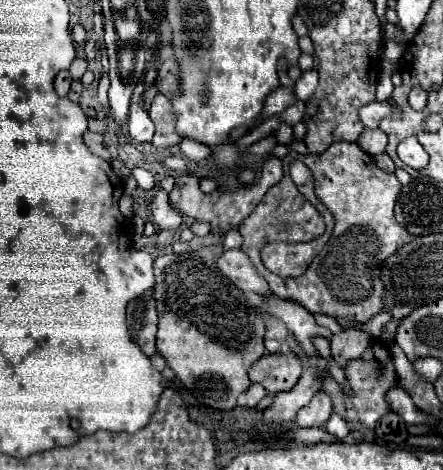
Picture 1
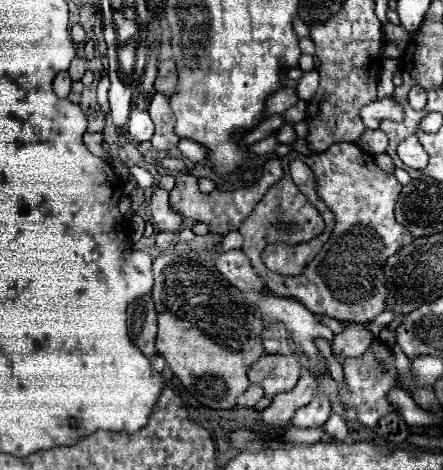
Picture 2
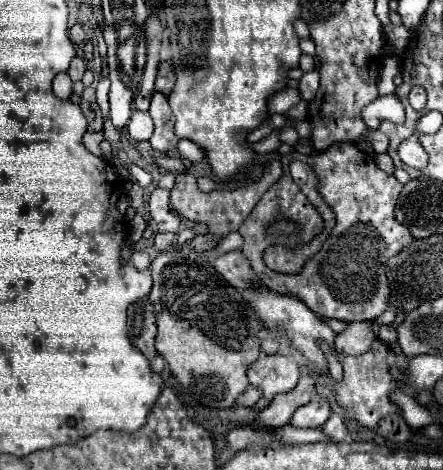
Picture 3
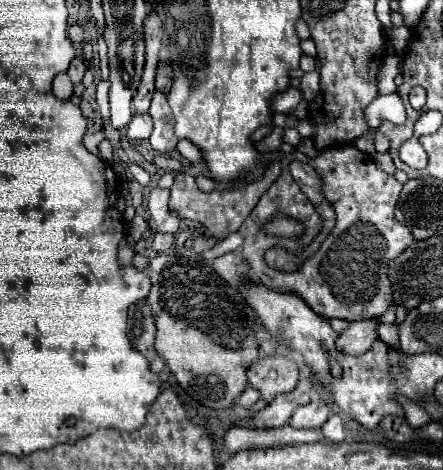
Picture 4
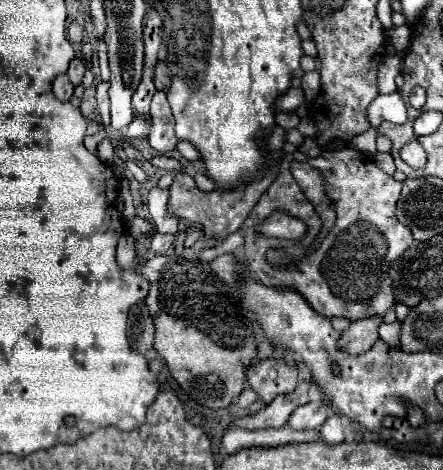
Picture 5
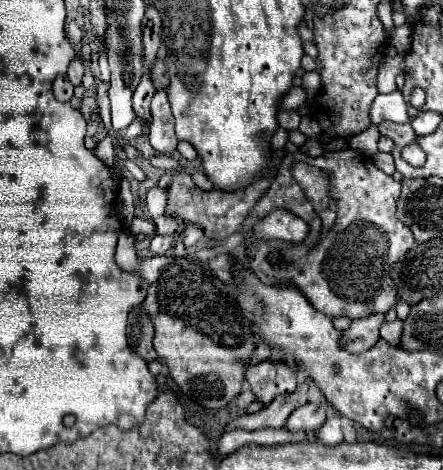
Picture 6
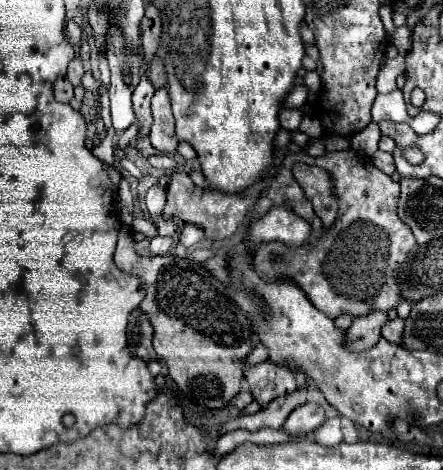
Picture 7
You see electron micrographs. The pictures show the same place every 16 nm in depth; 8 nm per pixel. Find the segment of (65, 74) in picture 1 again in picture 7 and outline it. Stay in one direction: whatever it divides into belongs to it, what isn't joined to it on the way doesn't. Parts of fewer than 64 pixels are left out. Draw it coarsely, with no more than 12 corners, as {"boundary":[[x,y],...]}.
{"boundary":[[64,76],[54,82],[58,102],[70,102],[72,84]]}

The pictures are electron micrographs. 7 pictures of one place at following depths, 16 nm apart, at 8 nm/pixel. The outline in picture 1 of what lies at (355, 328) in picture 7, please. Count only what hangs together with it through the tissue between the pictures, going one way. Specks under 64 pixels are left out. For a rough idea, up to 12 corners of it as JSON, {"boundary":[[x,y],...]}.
{"boundary":[[354,328],[332,334],[332,358],[344,370],[372,338]]}

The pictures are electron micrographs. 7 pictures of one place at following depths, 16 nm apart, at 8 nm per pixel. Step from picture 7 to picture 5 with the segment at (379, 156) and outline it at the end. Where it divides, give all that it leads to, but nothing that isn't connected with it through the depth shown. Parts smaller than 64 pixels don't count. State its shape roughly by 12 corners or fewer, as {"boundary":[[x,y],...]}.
{"boundary":[[374,154],[374,162],[386,174],[394,174],[390,154]]}

